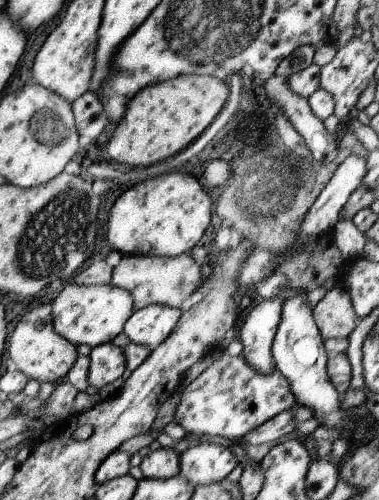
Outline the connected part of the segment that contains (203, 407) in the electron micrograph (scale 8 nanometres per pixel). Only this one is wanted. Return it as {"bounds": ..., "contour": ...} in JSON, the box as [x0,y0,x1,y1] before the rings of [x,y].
{"bounds":[174,352,295,441],"contour":[[[225,352],[183,390],[175,408],[174,422],[181,424],[187,434],[223,436],[235,441],[280,412],[291,409],[295,403],[289,380],[281,372],[257,374],[242,354],[233,357]]]}

